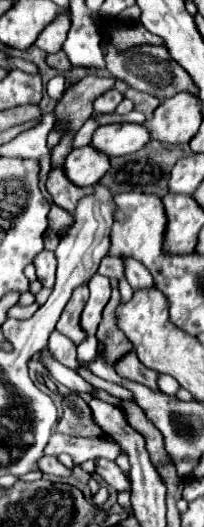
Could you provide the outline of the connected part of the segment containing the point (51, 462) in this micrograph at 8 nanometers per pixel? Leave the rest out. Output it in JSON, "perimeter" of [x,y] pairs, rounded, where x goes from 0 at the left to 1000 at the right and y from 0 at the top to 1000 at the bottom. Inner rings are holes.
{"perimeter":[[[201,865],[191,873],[191,892],[221,899],[270,899],[270,903],[338,903],[338,888],[319,888],[270,865]]]}

